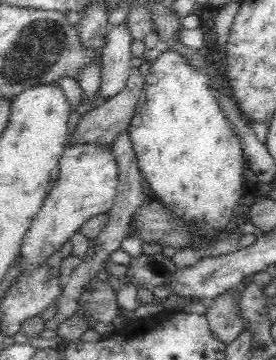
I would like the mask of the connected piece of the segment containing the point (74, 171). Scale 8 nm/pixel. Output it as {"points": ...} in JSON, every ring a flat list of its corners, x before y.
{"points":[[75,143,63,151,58,165,60,166,60,175,49,188,47,198,45,198,39,213,33,218,29,230,24,234,21,241,18,255,23,260,23,264,21,264,22,270,35,270,39,264,44,264,45,258,51,256,56,250,60,250,65,240,69,240,73,232,80,230,81,224,85,220,89,220,91,216,108,212,114,204,120,182,120,172,111,145]]}

